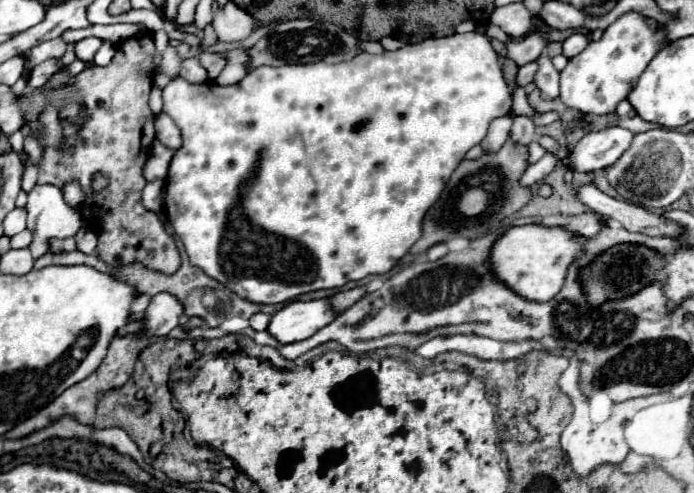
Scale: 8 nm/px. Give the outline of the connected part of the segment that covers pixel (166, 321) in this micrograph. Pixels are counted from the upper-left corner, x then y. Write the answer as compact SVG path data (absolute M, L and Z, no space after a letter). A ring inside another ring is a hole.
M167 292L153 296L145 310L145 318L143 318L145 326L139 330L139 334L167 336L179 324L181 312L183 312L183 308L179 306L175 296L171 296Z

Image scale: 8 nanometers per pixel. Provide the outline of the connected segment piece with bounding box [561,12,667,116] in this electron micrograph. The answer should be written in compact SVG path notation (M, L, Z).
M629 12L625 16L621 16L617 22L613 22L601 40L597 42L589 42L589 46L577 54L575 58L569 60L569 64L565 66L565 70L561 72L561 100L571 106L577 108L583 114L611 114L615 110L615 106L625 98L627 90L631 90L631 86L635 84L635 78L645 70L645 66L651 62L651 58L663 48L663 44L667 42L665 34L661 30L651 30L645 22L643 16L637 12Z

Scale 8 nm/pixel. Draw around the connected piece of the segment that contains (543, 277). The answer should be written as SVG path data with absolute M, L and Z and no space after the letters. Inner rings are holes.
M539 224L507 228L491 246L489 268L499 284L513 290L529 302L547 302L563 286L567 266L581 254L583 240L563 228L547 228Z

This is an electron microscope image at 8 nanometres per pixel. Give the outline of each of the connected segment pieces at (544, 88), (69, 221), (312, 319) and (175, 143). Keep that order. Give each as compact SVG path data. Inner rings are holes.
M543 52L537 58L537 64L539 64L539 70L535 72L533 82L541 90L543 100L555 100L559 96L559 72L555 70L547 52Z
M35 186L33 192L29 194L29 202L27 202L27 230L33 232L33 242L29 246L33 258L41 258L43 254L47 254L51 250L49 240L51 238L69 238L75 236L79 232L79 228L83 226L81 222L81 214L77 208L71 208L65 200L63 200L63 192L55 186Z
M327 300L289 302L273 314L267 332L279 344L291 344L313 336L317 330L327 326L337 314L331 310Z
M161 112L155 116L155 130L157 130L157 140L163 142L167 148L177 150L179 148L179 130L175 128L175 124L171 124L171 120Z

